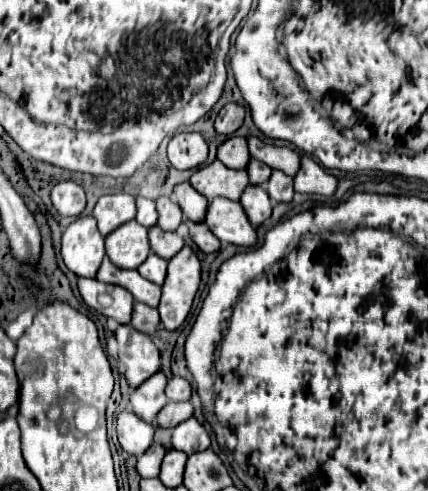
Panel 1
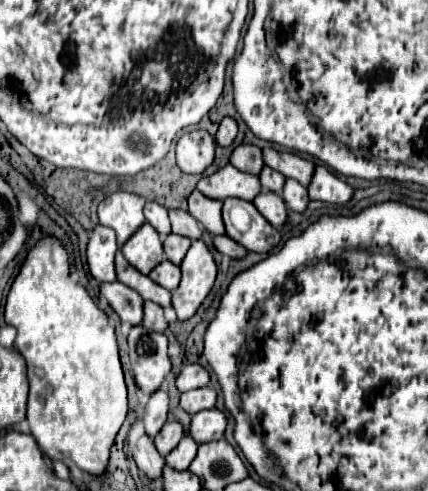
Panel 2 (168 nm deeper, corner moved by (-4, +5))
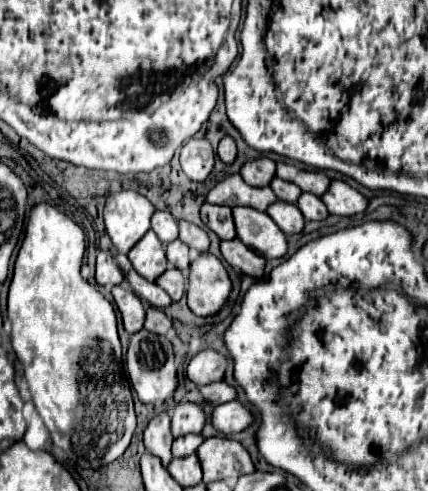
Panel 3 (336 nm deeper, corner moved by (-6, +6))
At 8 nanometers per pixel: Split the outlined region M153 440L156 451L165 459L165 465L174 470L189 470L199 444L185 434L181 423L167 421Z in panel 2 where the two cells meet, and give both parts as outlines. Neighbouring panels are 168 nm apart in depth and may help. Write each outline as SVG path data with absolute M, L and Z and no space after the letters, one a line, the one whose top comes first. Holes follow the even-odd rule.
M167 421L160 432L156 434L156 437L153 438L156 451L165 459L174 450L175 446L180 443L183 435L185 435L185 431L181 423Z
M183 435L181 441L174 450L165 458L165 465L171 466L174 470L184 471L189 470L189 466L194 460L199 444L194 442L194 439L189 435Z

